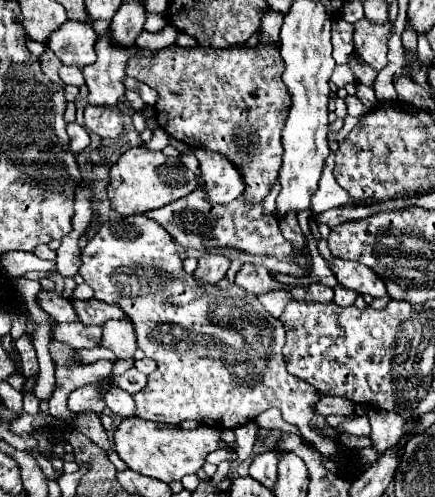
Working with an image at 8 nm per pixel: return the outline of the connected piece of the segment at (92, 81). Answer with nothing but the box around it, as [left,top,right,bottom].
[82,33,134,107]

